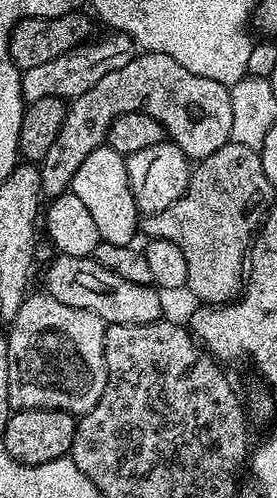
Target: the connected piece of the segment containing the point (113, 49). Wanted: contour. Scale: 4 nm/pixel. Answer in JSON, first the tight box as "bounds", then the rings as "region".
{"bounds":[22,31,137,102],"region":[[[112,31],[111,36],[92,38],[86,44],[69,50],[69,54],[61,54],[58,58],[44,62],[41,66],[33,66],[22,73],[23,98],[30,102],[46,96],[59,96],[64,101],[70,101],[76,96],[85,94],[85,90],[93,90],[105,74],[113,74],[113,70],[121,70],[125,62],[137,55],[137,45],[124,32]]]}

